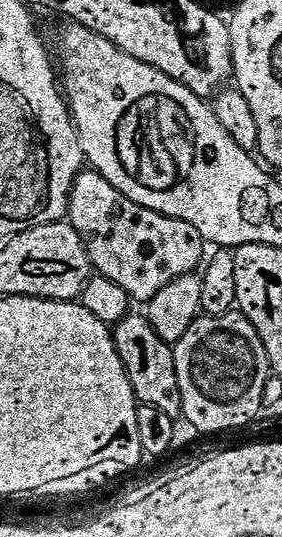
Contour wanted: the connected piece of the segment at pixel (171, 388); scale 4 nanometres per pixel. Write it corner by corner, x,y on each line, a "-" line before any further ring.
129,312
120,322
115,323
114,337
116,350
126,368
126,376
136,393
137,403
162,408
166,416
179,419
184,413
182,392
178,388
178,372
174,364
174,349
149,324
143,313

